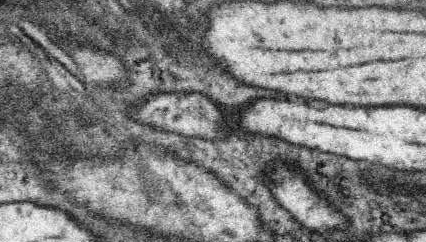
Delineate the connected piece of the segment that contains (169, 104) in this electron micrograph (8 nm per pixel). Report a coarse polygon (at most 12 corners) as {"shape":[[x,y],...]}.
{"shape":[[159,95],[131,115],[187,137],[225,137],[203,95]]}

